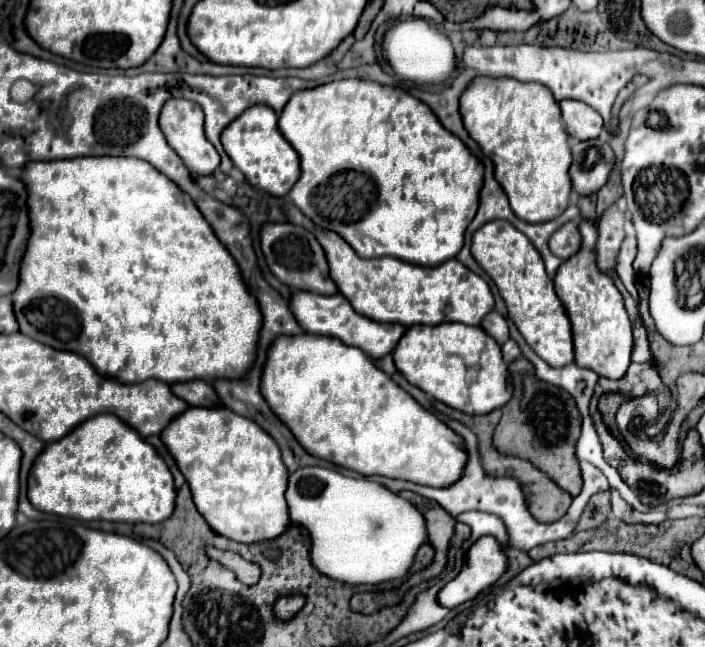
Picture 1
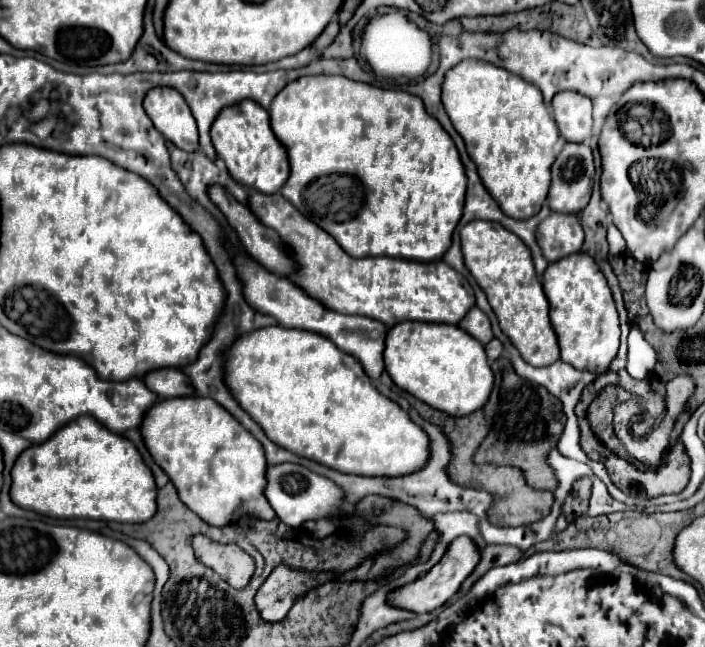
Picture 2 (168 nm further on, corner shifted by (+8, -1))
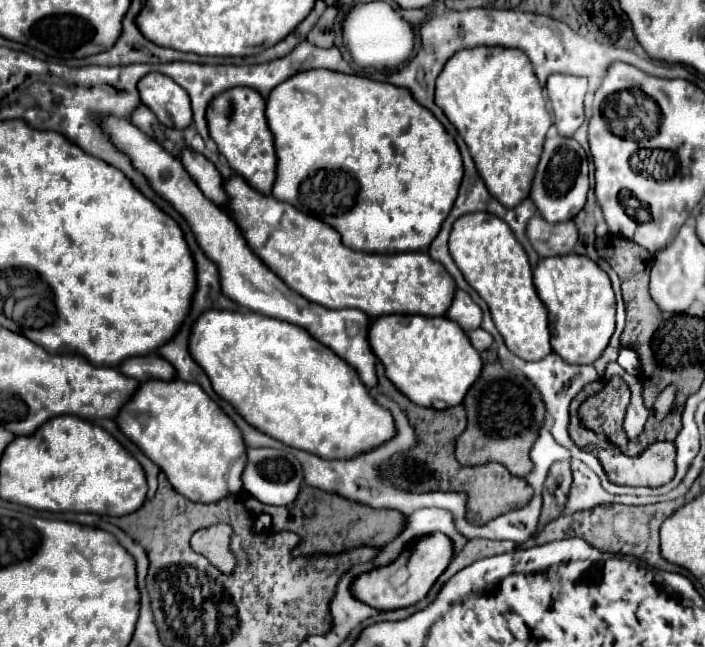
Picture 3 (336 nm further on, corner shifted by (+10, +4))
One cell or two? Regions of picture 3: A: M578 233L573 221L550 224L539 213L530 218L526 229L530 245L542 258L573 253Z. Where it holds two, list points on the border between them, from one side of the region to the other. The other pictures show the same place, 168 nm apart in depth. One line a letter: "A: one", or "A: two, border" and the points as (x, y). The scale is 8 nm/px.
A: one

